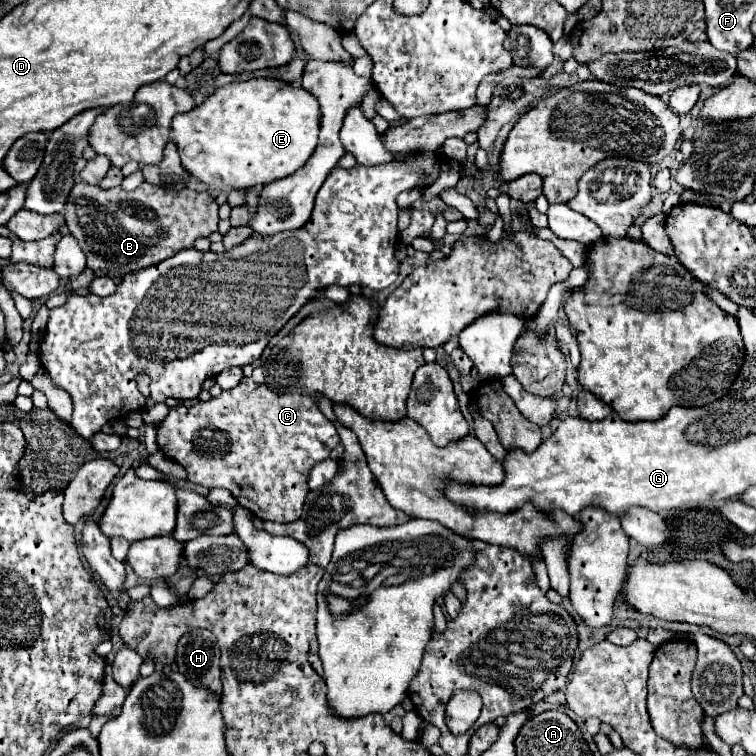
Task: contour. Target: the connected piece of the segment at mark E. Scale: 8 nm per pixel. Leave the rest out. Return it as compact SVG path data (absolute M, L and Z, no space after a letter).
M250 78L218 88L200 106L178 114L172 138L184 168L212 188L246 190L302 168L318 146L320 106L312 92L276 78Z

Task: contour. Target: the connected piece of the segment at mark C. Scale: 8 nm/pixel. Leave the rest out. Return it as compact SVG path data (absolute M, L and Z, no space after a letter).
M242 378L236 388L224 390L218 398L198 402L194 406L176 406L170 410L162 428L158 428L160 450L182 464L188 480L204 488L230 490L240 506L250 510L260 520L294 522L300 518L304 498L308 494L308 474L314 464L330 458L332 448L340 444L338 430L304 394L276 394L266 384L254 384L252 378Z

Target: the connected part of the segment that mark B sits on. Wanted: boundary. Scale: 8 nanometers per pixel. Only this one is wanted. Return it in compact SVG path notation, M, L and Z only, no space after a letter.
M78 180L64 206L70 234L78 240L96 276L122 280L124 274L154 266L180 250L192 248L196 238L208 238L218 230L218 204L206 192L168 190L144 182L134 192L122 188L104 190Z

